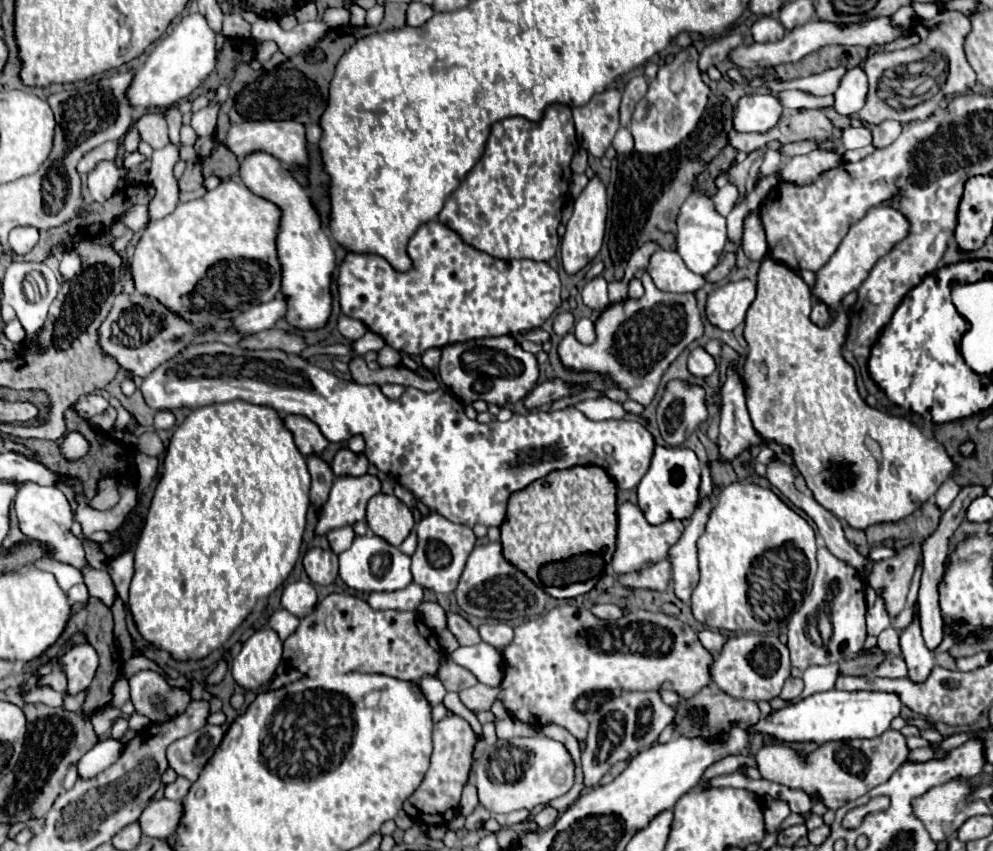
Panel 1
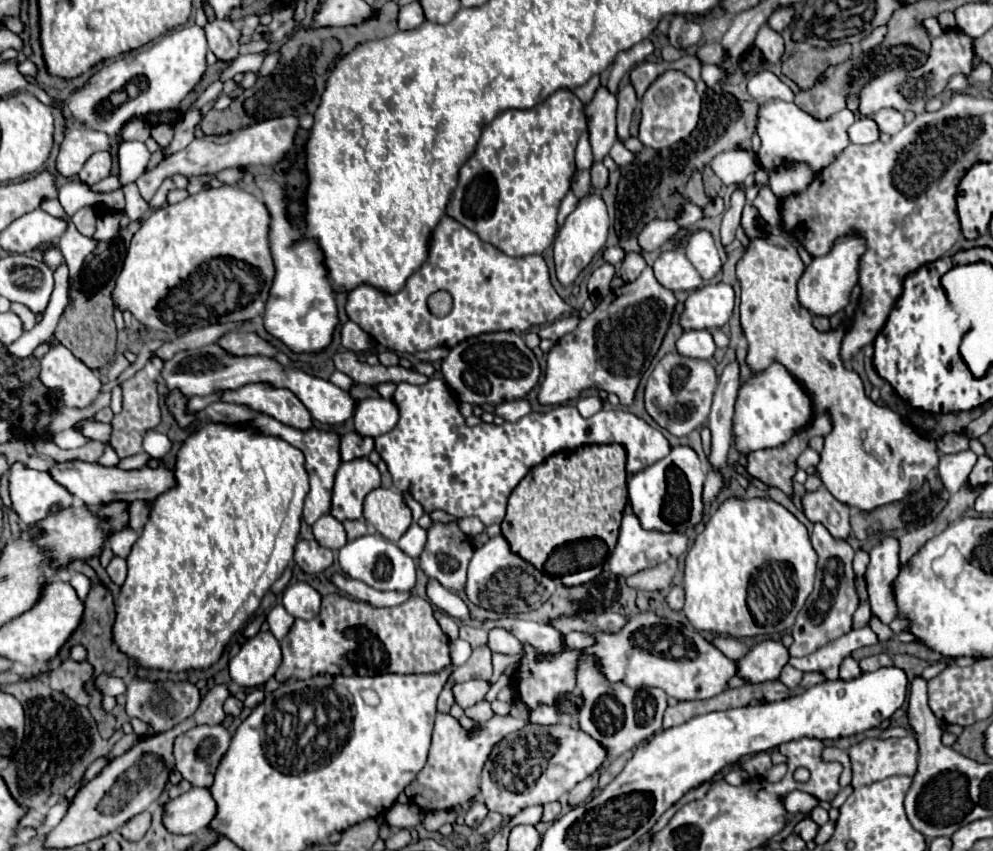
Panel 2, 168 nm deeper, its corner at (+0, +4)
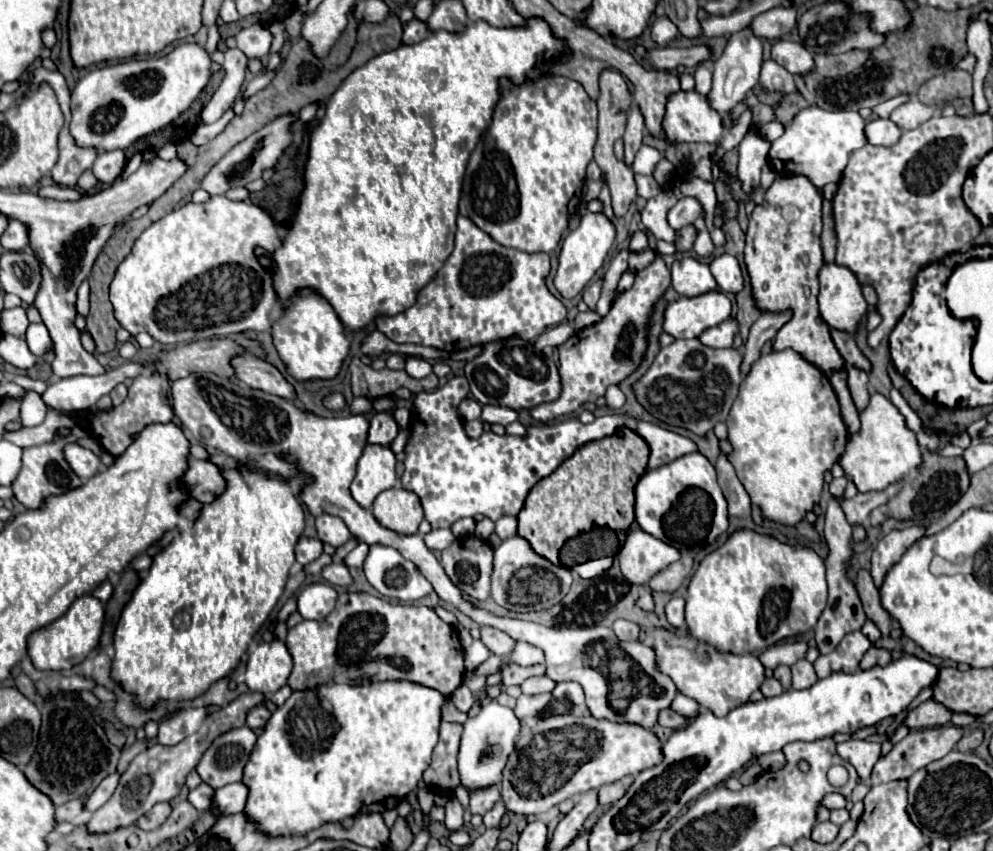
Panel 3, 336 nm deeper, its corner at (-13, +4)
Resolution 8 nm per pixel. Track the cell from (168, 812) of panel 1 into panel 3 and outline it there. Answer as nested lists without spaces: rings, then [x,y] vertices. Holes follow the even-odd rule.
[[[242,782],[236,784],[226,784],[218,790],[214,790],[212,796],[212,804],[208,808],[210,814],[218,814],[218,816],[232,816],[244,810],[244,800],[246,800],[248,790],[244,788]]]

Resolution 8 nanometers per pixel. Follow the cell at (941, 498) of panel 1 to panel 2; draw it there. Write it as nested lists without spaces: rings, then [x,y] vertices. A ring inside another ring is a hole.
[[[963,450],[957,454],[939,454],[939,474],[945,488],[951,494],[955,494],[963,486],[975,462],[977,462],[977,454],[973,450]]]

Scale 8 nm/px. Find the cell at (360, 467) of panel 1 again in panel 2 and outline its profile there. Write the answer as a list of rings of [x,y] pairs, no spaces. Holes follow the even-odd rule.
[[[349,432],[343,436],[341,440],[341,460],[353,460],[353,458],[363,458],[369,456],[369,452],[375,448],[373,438],[369,436],[361,436],[357,432]]]

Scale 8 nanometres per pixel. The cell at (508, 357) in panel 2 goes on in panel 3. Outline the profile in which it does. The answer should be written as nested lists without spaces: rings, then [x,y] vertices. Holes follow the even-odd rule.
[[[518,336],[488,342],[482,346],[482,352],[466,362],[464,374],[470,382],[470,392],[480,404],[496,404],[508,408],[534,408],[540,402],[556,400],[560,396],[560,376],[556,364],[540,356],[532,342]]]

